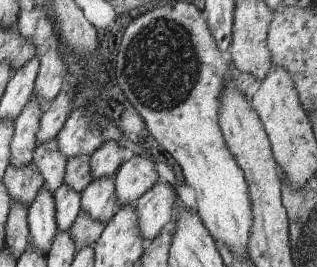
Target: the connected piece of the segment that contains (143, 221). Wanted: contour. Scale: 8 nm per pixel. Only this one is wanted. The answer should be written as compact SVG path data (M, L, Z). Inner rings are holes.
M158 181L154 187L140 197L135 204L137 217L140 217L140 235L148 242L154 239L160 231L165 228L174 217L174 201L176 201L176 188L168 182Z

